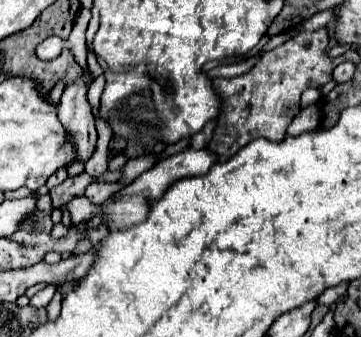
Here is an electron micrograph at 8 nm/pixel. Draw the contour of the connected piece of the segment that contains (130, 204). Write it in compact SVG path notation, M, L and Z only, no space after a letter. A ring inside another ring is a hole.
M186 149L186 151L180 151L180 153L172 155L172 157L168 157L168 159L160 161L160 163L156 163L152 169L148 169L146 173L142 173L134 183L130 183L130 185L122 187L120 191L116 191L116 193L114 193L106 203L102 203L102 205L96 205L96 203L92 203L86 195L80 195L80 197L70 199L66 205L58 207L58 211L60 211L60 213L70 213L74 225L76 225L76 223L82 223L82 221L88 221L88 219L92 219L92 217L98 217L98 219L102 219L102 221L106 223L108 231L116 231L116 229L118 229L118 231L124 231L124 229L130 229L130 225L134 227L134 225L146 221L148 211L150 211L150 205L148 205L148 203L150 203L150 201L156 201L158 197L162 197L164 191L166 191L170 185L174 185L176 181L184 179L184 177L204 175L204 173L208 173L208 169L210 169L212 165L216 165L216 163L218 163L218 155L216 155L214 151L210 151L210 149L200 149L200 151L196 151L196 149Z

